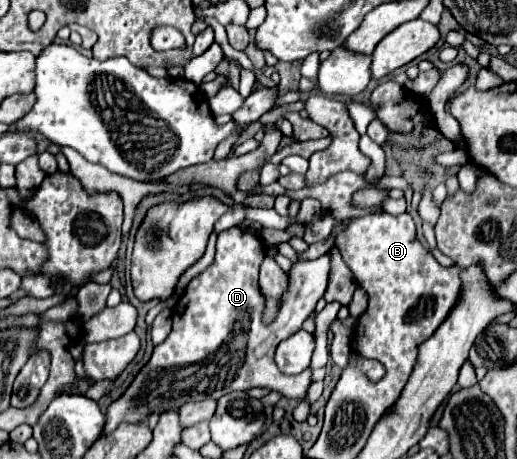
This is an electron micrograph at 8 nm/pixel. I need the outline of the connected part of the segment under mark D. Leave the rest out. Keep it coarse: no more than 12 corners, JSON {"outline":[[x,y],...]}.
{"outline":[[228,228],[104,434],[254,386],[302,400],[276,346],[324,296],[330,252],[260,322],[258,234]]}

